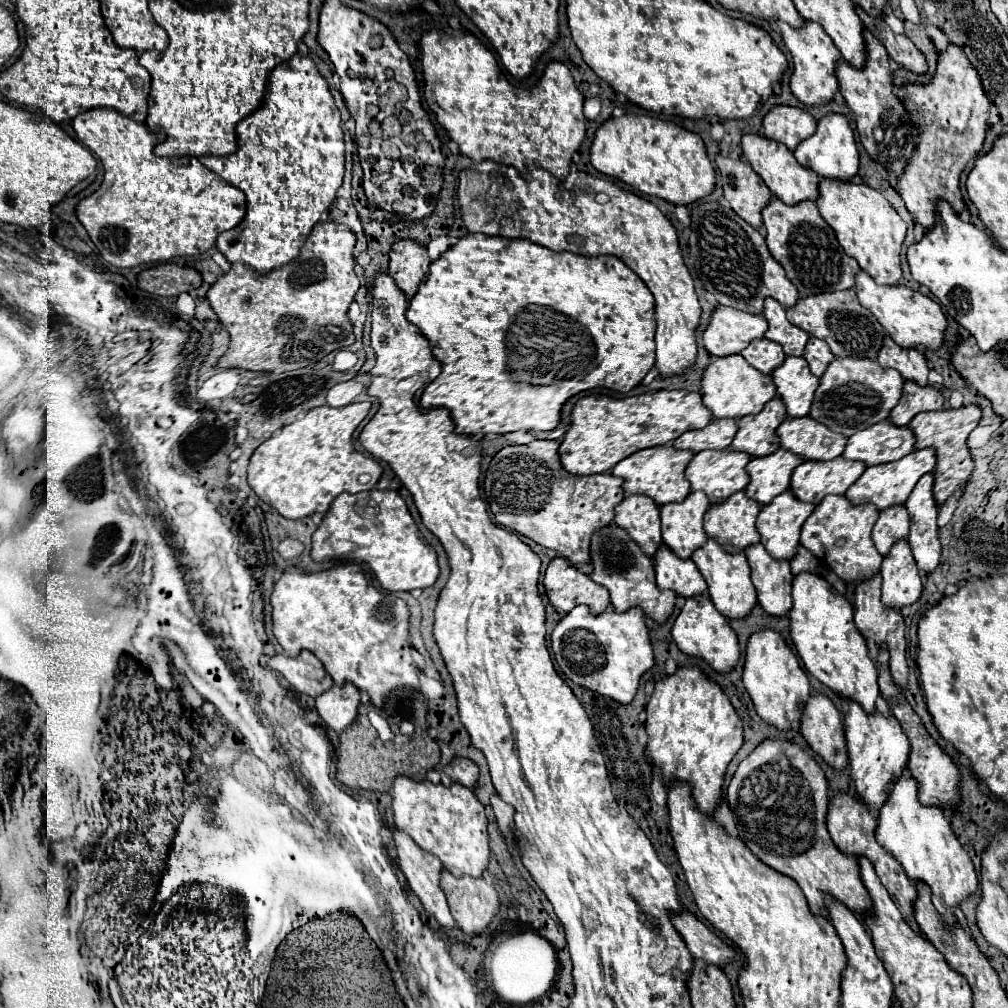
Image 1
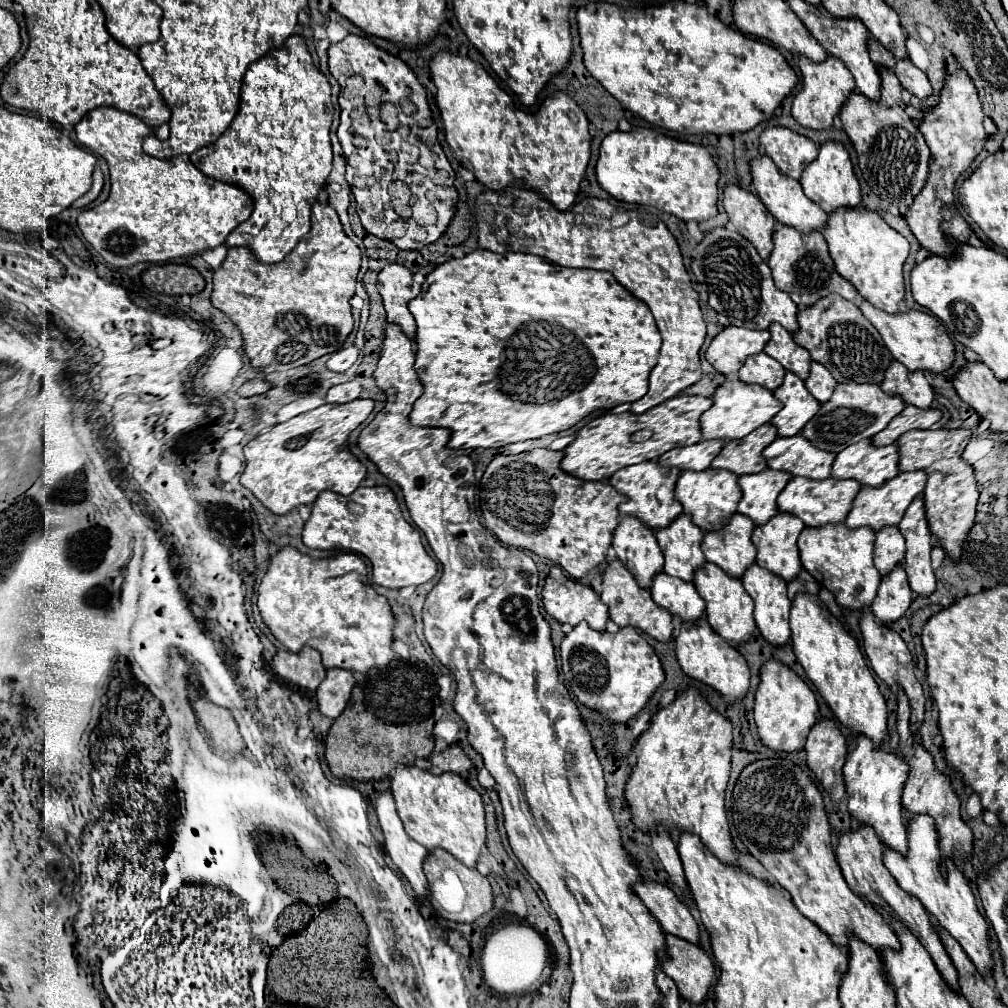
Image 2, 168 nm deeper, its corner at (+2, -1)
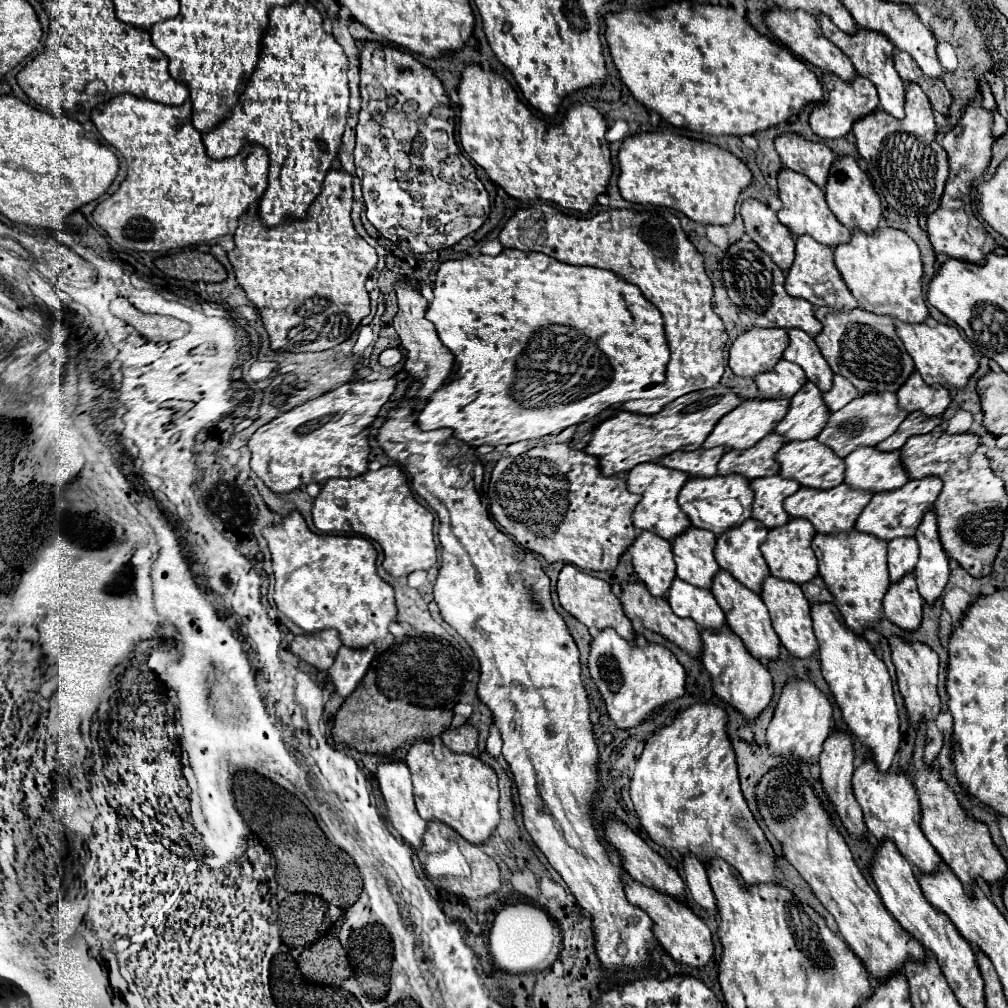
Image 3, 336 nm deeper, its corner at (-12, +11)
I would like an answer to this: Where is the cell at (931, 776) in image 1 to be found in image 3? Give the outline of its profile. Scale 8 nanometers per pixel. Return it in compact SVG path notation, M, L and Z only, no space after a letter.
M916 740L914 750L914 786L918 790L920 808L922 808L922 832L932 842L936 852L942 856L942 860L952 868L952 872L960 878L962 886L970 890L970 884L982 876L988 884L1000 880L1006 874L1006 862L998 848L994 846L988 826L974 820L966 814L966 810L960 806L954 790L948 786L948 782L942 780L938 766L928 766L924 760L924 740Z

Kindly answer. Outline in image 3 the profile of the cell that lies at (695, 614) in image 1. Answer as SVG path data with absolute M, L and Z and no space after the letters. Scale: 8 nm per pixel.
M726 624L720 626L718 630L704 630L700 636L704 644L700 660L712 676L714 692L724 702L740 710L746 720L752 722L770 704L770 698L772 698L772 676L768 668L746 650L744 642Z

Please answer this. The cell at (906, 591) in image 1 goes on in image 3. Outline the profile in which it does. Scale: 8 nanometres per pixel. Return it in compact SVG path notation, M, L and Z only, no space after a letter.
M904 576L896 584L890 584L884 596L886 618L904 630L916 630L922 620L922 596L916 588L916 578Z

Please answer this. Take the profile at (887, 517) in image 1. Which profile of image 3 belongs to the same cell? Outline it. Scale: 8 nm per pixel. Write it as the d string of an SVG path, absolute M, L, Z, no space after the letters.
M904 536L888 542L888 572L892 582L912 572L916 562L918 562L918 542L914 536L910 538Z

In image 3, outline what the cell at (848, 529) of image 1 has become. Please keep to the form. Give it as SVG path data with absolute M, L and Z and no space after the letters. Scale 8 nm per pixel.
M852 530L848 536L820 536L812 540L812 550L818 558L820 576L824 578L828 590L832 592L840 614L848 628L862 634L864 628L876 626L880 622L882 598L890 586L888 582L888 560L884 540Z

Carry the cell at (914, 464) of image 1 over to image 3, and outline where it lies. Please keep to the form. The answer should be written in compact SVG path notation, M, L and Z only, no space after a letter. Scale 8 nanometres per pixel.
M920 478L920 480L908 480L902 488L896 488L892 492L876 492L868 506L862 510L862 514L856 520L856 530L874 534L882 540L892 540L896 536L914 536L924 514L931 509L936 496L942 490L940 478Z

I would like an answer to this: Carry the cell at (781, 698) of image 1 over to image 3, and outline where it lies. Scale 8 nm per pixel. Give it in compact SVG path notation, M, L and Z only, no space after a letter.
M790 678L782 688L782 694L774 710L774 718L768 724L766 740L768 740L770 752L772 754L794 754L800 760L816 762L822 752L822 744L830 732L832 732L832 706L828 698L816 688L814 682Z

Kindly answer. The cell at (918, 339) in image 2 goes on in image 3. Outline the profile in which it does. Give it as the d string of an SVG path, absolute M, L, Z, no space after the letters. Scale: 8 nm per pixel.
M894 320L894 324L896 324L896 332L902 338L908 354L914 360L916 370L922 374L926 384L946 384L946 382L950 382L956 388L966 386L968 378L978 368L978 360L974 356L972 346L962 338L962 334L956 326L940 324L940 322L936 322L934 326L928 326L926 322L904 324L902 320Z

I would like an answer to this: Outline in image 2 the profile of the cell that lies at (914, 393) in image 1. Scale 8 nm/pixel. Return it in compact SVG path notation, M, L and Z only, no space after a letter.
M906 406L892 422L890 428L882 430L878 436L872 438L874 446L888 446L894 444L904 432L908 430L928 430L932 424L936 424L942 418L942 412L936 408L930 410L920 410L920 408L910 408Z

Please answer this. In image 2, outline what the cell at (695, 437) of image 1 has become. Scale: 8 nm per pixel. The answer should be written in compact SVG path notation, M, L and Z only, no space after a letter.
M718 440L710 442L710 444L694 444L694 446L682 446L682 448L674 448L666 454L662 454L658 458L660 466L674 466L678 470L706 470L710 466L710 462L718 456L718 452L722 450L722 444L718 444Z

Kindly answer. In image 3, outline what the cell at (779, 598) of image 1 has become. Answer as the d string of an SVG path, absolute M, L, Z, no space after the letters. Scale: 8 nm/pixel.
M768 576L762 582L762 600L768 606L774 630L780 638L780 642L786 646L786 650L796 658L808 658L818 650L816 636L812 632L812 620L810 620L810 602L804 598L804 592L796 582L790 580L776 580L776 576Z

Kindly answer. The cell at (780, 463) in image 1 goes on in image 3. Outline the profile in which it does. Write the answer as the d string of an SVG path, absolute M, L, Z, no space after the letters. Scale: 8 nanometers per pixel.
M780 474L764 476L764 480L750 480L754 490L752 518L760 520L766 528L776 528L788 522L788 512L784 510L784 498L794 494L800 484L796 480L782 480Z

